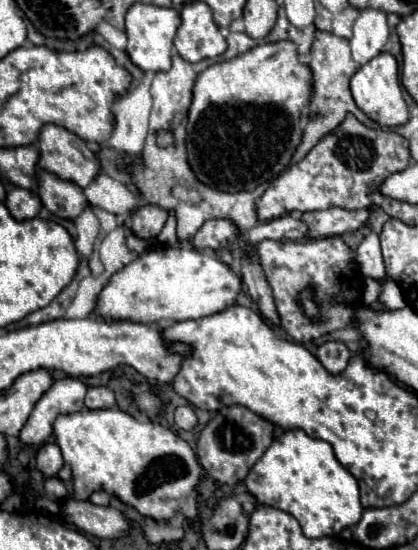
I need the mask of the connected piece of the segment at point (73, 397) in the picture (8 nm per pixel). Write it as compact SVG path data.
M62 378L34 406L26 426L20 432L24 444L42 444L52 434L52 424L58 414L80 412L84 408L86 384L78 378Z

